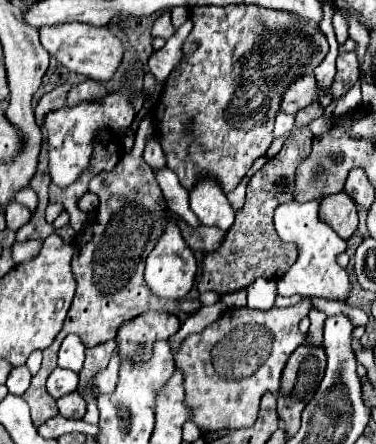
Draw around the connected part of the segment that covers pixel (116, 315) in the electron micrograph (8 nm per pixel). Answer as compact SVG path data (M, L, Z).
M147 115L139 123L133 149L121 157L121 161L115 165L113 171L95 175L89 181L89 191L99 197L99 207L95 217L85 225L83 231L75 233L71 241L71 247L75 249L71 267L77 279L77 293L67 313L63 329L59 331L51 347L43 351L43 365L39 373L33 375L31 387L23 393L23 399L31 407L31 417L35 425L43 423L47 417L57 415L57 403L55 399L51 399L51 395L47 395L45 381L55 369L59 345L69 333L79 335L85 347L95 347L109 339L115 339L123 323L139 317L145 311L175 313L179 309L179 301L161 299L153 295L143 277L145 259L157 245L167 225L165 219L167 201L163 199L163 193L155 183L153 169L143 161L143 149L151 133L155 133L155 127L151 115Z

